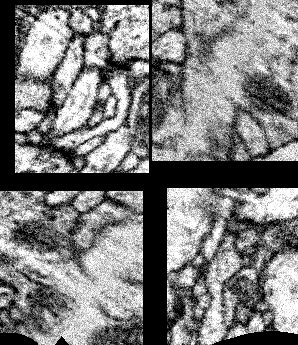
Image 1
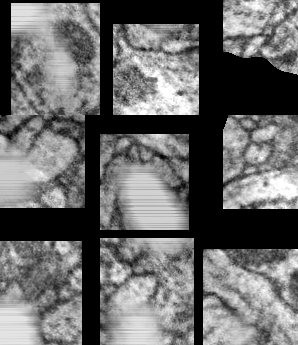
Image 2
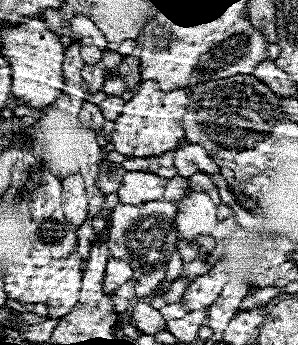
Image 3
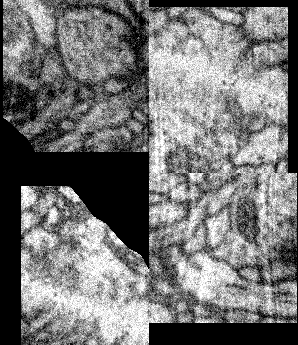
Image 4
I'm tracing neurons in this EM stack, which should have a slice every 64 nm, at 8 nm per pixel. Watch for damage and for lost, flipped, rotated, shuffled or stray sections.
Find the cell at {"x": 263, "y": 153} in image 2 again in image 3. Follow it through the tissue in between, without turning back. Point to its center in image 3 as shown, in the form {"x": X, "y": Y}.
{"x": 1, "y": 94}

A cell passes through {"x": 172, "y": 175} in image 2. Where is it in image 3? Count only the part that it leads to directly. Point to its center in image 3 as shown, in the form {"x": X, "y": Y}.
{"x": 138, "y": 187}

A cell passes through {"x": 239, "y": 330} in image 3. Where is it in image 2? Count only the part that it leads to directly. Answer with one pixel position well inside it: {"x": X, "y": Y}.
{"x": 53, "y": 152}

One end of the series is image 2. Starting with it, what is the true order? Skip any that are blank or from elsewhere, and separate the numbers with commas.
2, 1, 4, 3

